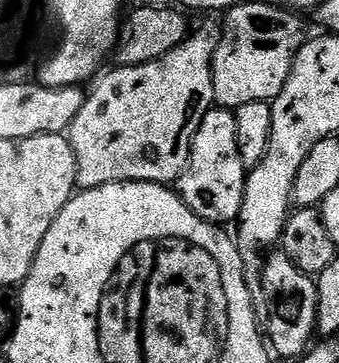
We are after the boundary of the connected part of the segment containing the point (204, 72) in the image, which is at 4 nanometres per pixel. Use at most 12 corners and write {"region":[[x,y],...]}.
{"region":[[217,37],[113,67],[66,133],[81,189],[165,186],[214,107]]}

